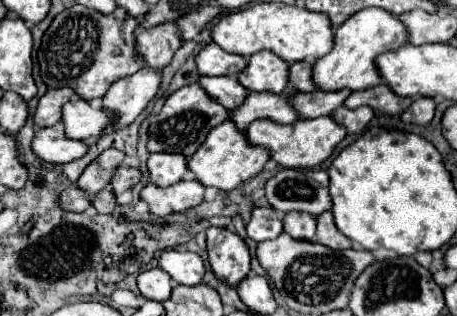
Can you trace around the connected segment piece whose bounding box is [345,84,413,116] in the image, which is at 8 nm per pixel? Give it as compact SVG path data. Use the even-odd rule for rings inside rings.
M379 84L373 90L361 90L361 92L351 92L351 96L345 100L347 108L359 108L359 106L371 106L377 112L383 114L403 114L411 106L411 98L401 98L387 88L387 84Z

